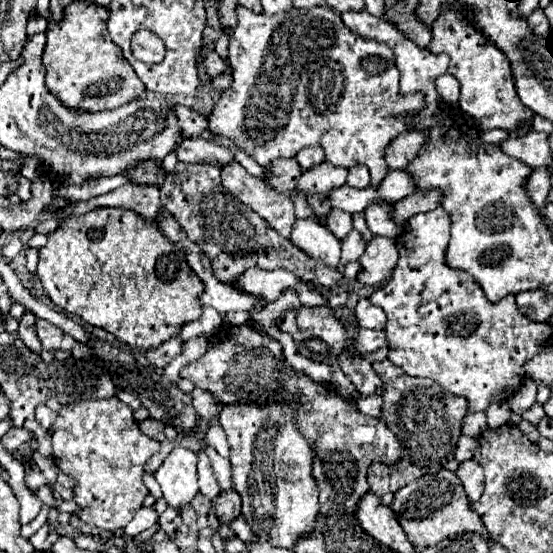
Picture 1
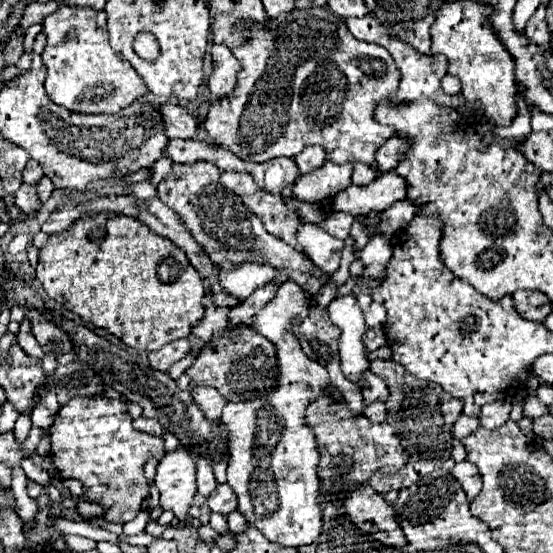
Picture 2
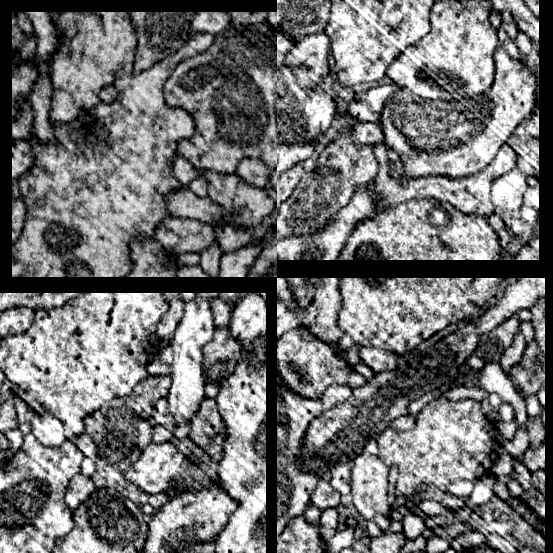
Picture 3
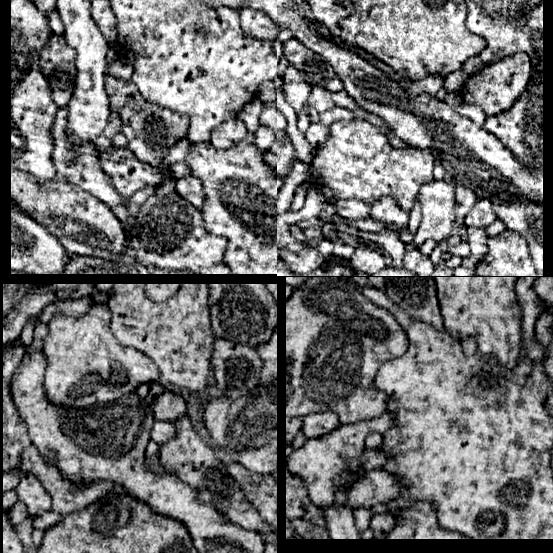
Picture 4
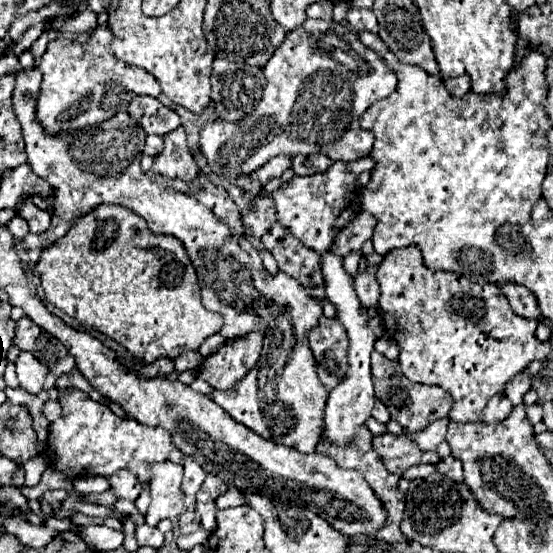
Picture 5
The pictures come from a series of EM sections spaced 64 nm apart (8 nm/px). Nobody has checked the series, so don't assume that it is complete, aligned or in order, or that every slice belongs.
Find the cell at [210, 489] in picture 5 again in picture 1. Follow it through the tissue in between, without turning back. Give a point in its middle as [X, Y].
[229, 506]

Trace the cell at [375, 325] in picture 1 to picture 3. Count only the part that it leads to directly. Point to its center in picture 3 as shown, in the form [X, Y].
[164, 328]

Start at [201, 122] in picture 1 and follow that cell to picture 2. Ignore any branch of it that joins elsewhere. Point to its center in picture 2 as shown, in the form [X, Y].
[179, 124]

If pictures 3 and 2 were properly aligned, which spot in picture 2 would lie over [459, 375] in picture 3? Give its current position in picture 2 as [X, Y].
[84, 374]

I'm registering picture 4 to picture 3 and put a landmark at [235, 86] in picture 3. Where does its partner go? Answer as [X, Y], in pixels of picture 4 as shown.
[337, 336]

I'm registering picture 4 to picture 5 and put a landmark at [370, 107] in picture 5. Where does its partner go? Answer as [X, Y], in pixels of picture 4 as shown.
[379, 369]

